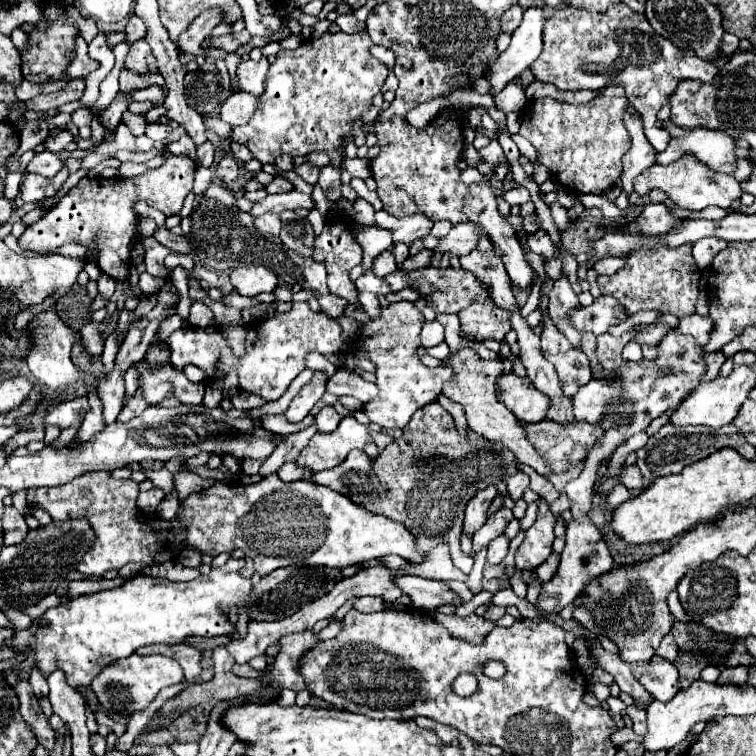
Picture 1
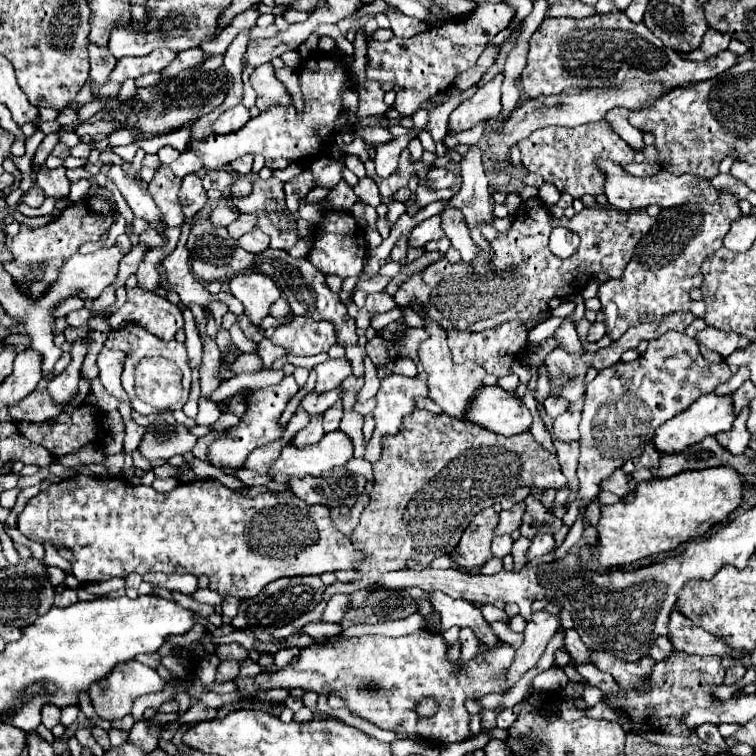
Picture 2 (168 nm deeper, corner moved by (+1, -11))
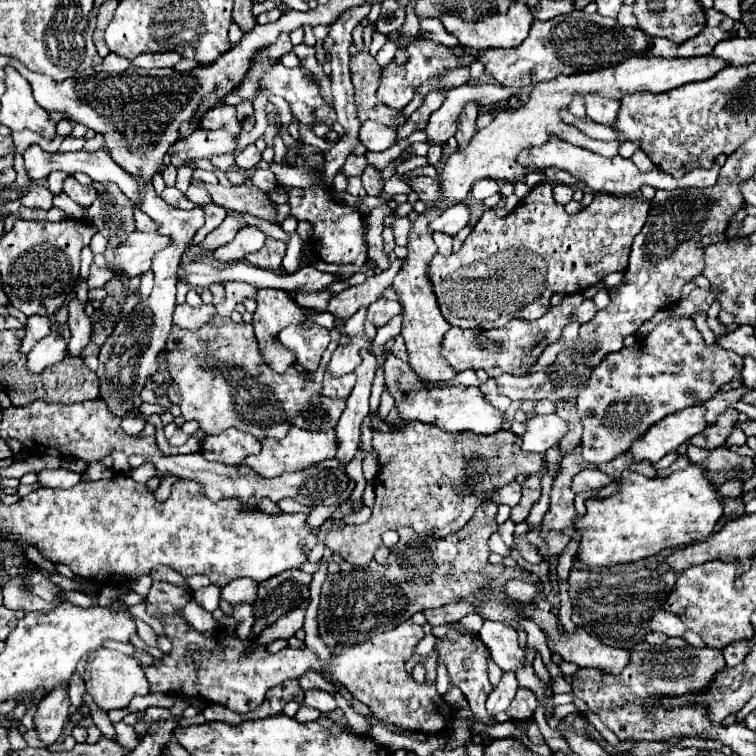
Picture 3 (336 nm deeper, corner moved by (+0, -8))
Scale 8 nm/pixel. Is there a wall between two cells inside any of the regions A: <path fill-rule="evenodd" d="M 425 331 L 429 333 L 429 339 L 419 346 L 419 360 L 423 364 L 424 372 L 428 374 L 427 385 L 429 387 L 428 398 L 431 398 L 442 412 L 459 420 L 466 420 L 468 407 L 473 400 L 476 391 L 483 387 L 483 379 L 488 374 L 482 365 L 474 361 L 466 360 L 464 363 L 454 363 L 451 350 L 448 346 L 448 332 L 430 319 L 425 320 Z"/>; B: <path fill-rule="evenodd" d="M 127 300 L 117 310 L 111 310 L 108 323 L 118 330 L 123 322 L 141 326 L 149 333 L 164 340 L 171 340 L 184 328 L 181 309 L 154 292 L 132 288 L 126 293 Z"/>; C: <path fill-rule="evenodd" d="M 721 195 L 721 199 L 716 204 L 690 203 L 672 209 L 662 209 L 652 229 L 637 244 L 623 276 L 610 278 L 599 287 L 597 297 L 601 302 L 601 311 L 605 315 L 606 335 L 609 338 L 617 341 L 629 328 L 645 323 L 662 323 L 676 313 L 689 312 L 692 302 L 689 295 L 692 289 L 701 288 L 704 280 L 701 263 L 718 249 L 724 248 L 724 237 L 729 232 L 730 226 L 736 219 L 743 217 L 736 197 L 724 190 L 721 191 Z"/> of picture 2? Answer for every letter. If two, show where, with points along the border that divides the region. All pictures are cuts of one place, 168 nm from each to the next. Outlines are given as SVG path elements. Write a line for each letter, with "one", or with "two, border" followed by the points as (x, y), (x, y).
A: one
B: one
C: one

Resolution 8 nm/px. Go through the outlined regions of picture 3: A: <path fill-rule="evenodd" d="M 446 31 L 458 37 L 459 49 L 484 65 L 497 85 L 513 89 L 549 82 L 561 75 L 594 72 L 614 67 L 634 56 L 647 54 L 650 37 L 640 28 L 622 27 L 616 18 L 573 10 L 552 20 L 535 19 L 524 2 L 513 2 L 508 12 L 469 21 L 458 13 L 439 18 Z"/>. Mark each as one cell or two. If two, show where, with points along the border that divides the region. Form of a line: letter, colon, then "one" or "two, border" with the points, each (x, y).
A: two, border (535, 19), (530, 24), (526, 37), (517, 46), (478, 49), (460, 44)

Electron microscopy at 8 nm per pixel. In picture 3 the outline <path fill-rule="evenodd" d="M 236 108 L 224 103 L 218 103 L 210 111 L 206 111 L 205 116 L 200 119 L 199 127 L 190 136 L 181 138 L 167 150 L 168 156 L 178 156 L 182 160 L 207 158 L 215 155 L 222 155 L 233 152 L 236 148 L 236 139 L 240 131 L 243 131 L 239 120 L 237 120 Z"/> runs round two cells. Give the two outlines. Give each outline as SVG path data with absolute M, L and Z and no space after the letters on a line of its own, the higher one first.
M218 103L210 111L206 111L205 116L200 119L200 129L206 129L209 131L225 130L229 134L238 135L240 131L243 131L239 120L237 120L236 108L234 106L228 106L224 103Z
M197 128L190 136L181 138L167 150L168 156L178 156L182 160L207 158L233 152L237 135L225 130L209 131Z

